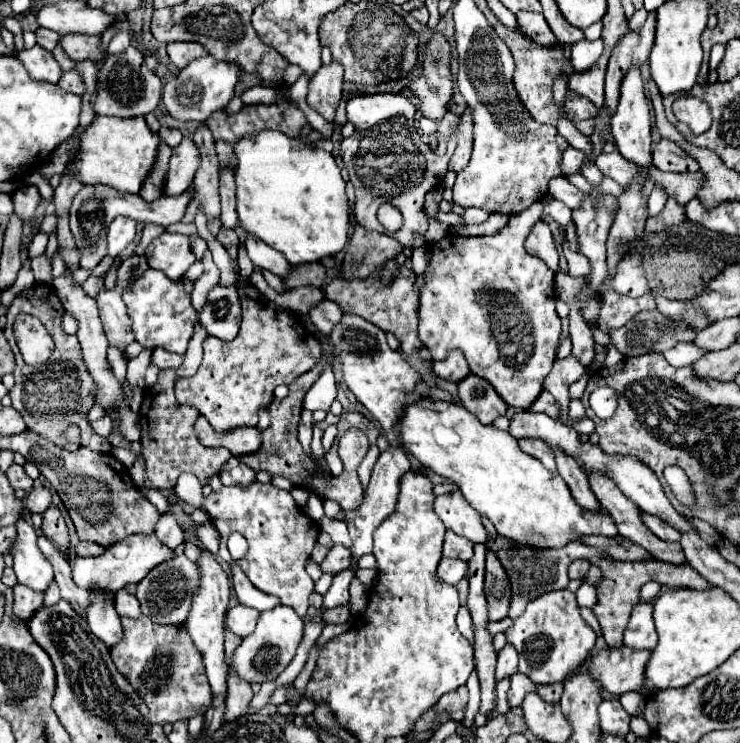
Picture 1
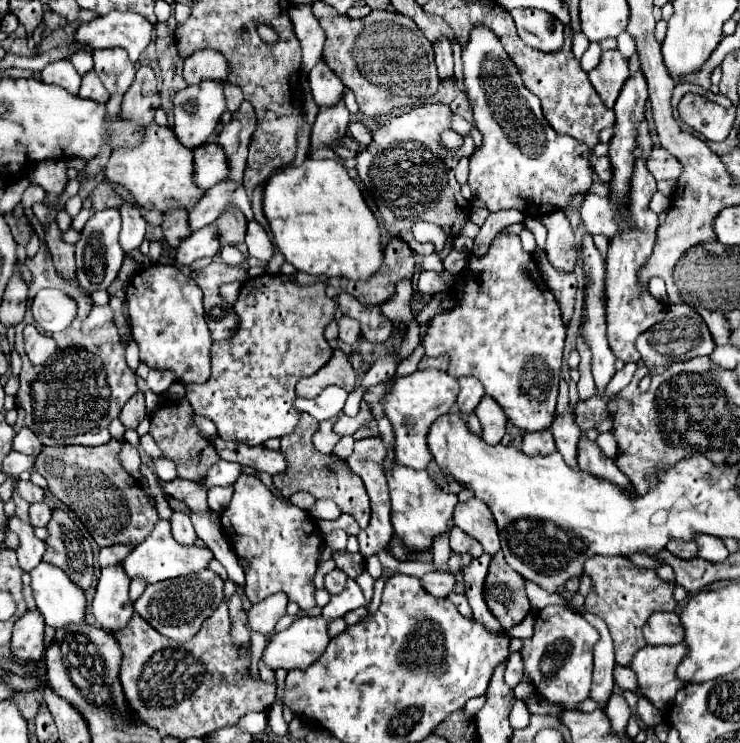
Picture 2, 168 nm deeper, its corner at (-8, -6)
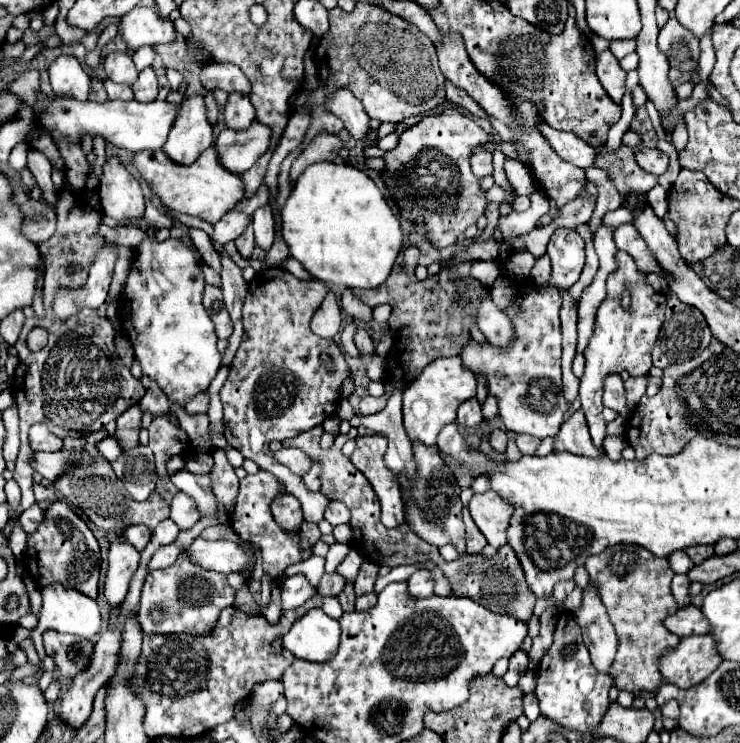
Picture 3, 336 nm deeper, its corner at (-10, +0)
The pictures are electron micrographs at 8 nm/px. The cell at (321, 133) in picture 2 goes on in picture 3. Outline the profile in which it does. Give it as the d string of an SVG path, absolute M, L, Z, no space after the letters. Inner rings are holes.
M320 134L318 138L314 138L314 142L292 164L292 170L290 170L290 186L296 184L296 180L302 174L302 170L306 170L310 164L316 164L316 162L332 162L338 156L338 150L340 148L342 148L342 140L338 136L334 136L334 134Z

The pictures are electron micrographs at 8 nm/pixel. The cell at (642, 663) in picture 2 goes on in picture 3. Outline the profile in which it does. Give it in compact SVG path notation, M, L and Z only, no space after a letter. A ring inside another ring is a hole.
M688 636L680 640L680 646L664 654L660 672L666 682L678 688L692 688L706 680L722 664L716 640L706 636Z

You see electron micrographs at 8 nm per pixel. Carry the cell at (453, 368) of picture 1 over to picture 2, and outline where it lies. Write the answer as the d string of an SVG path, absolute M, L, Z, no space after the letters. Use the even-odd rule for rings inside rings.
M460 376L458 378L458 388L460 388L460 392L458 392L460 412L464 412L464 414L474 412L480 398L484 396L484 388L482 388L480 380L476 380L474 376Z

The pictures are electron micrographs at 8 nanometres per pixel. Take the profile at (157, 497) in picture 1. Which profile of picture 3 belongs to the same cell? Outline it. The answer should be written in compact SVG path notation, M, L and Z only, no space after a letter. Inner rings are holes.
M198 538L184 552L188 552L190 560L202 568L222 574L244 574L252 564L252 558L238 544L228 540L208 542Z

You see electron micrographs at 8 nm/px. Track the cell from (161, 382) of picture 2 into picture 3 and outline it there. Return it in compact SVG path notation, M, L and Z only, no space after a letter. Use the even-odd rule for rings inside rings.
M156 382L150 384L150 390L144 394L144 398L138 402L142 412L150 412L154 418L156 416L164 416L170 410L170 402L168 398L164 398L164 394L160 394L160 388L156 386Z

